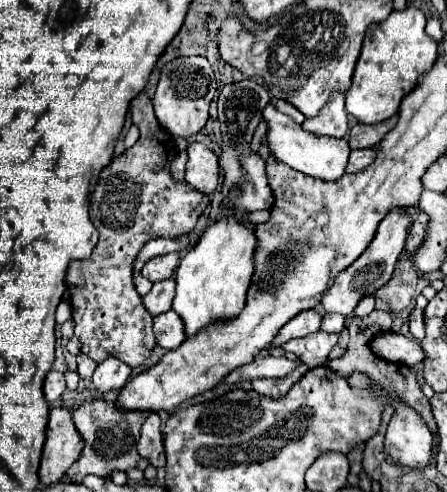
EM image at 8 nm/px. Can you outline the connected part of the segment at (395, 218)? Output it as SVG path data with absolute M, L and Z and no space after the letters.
M406 208L404 210L394 210L390 212L382 224L378 226L378 232L374 236L374 240L370 242L370 246L360 254L360 258L356 258L352 262L352 266L344 268L336 280L334 280L334 286L324 294L320 306L326 314L342 314L342 316L348 316L354 312L356 304L368 296L368 294L374 294L380 286L384 286L390 278L392 278L392 272L394 272L394 266L396 266L396 260L404 248L404 240L406 240L406 234L408 234L408 228L412 224L412 218L406 214Z

